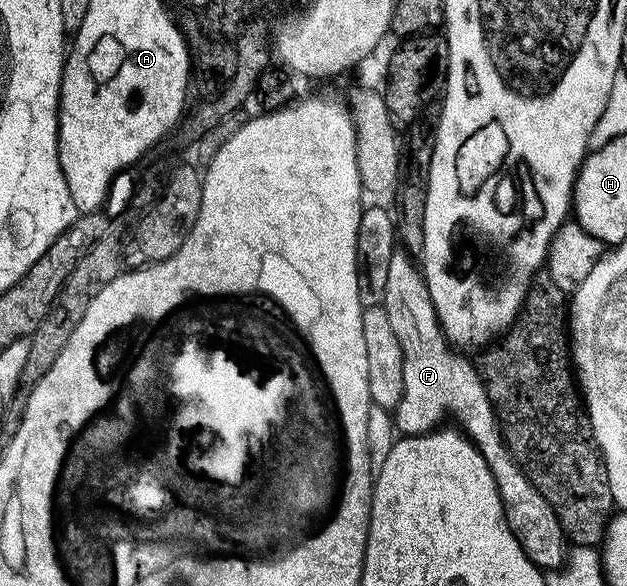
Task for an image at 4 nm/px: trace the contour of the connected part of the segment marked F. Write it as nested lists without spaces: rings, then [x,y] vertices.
[[[406,251],[395,252],[389,262],[386,290],[381,294],[381,304],[385,307],[388,322],[403,351],[403,396],[393,409],[396,429],[404,437],[421,436],[442,425],[443,415],[448,412],[456,420],[454,423],[463,435],[478,448],[481,458],[485,458],[497,482],[507,524],[525,554],[541,570],[558,570],[563,567],[569,551],[569,541],[563,535],[561,522],[553,506],[541,498],[533,482],[525,478],[521,466],[517,466],[509,446],[503,440],[503,431],[499,429],[482,375],[476,365],[474,368],[462,360],[459,357],[462,355],[456,354],[447,343],[422,271],[411,261],[412,257]]]

